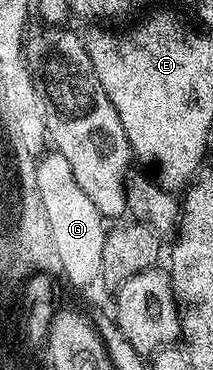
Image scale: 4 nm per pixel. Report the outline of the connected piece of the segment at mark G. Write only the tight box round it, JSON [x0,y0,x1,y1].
[36,151,108,285]

